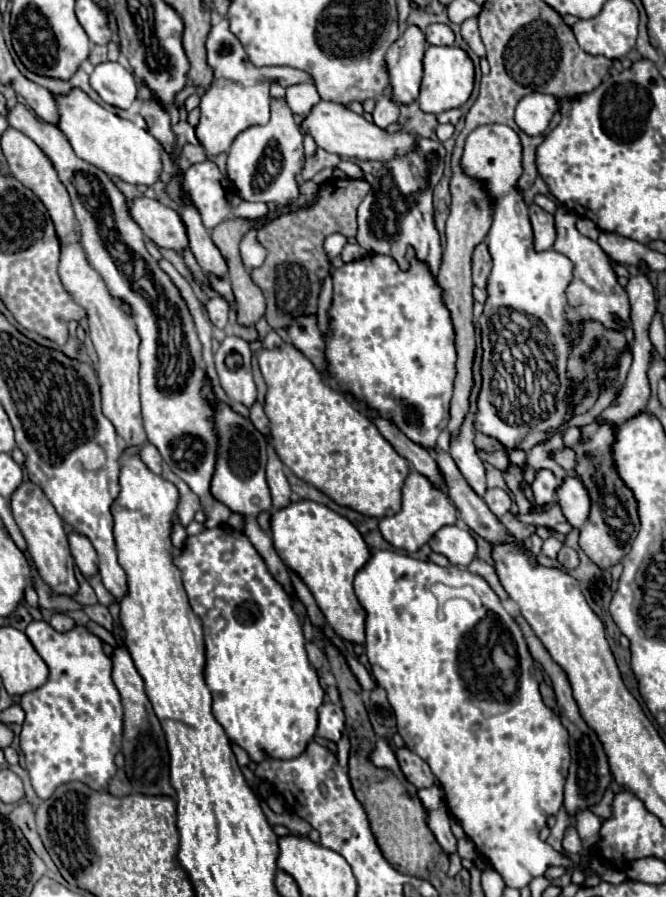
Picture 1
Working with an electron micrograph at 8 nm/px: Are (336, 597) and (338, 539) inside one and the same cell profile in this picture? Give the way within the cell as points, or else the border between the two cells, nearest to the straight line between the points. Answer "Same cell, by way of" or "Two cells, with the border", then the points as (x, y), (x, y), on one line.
Same cell, by way of (342, 587), (334, 583), (324, 562)

